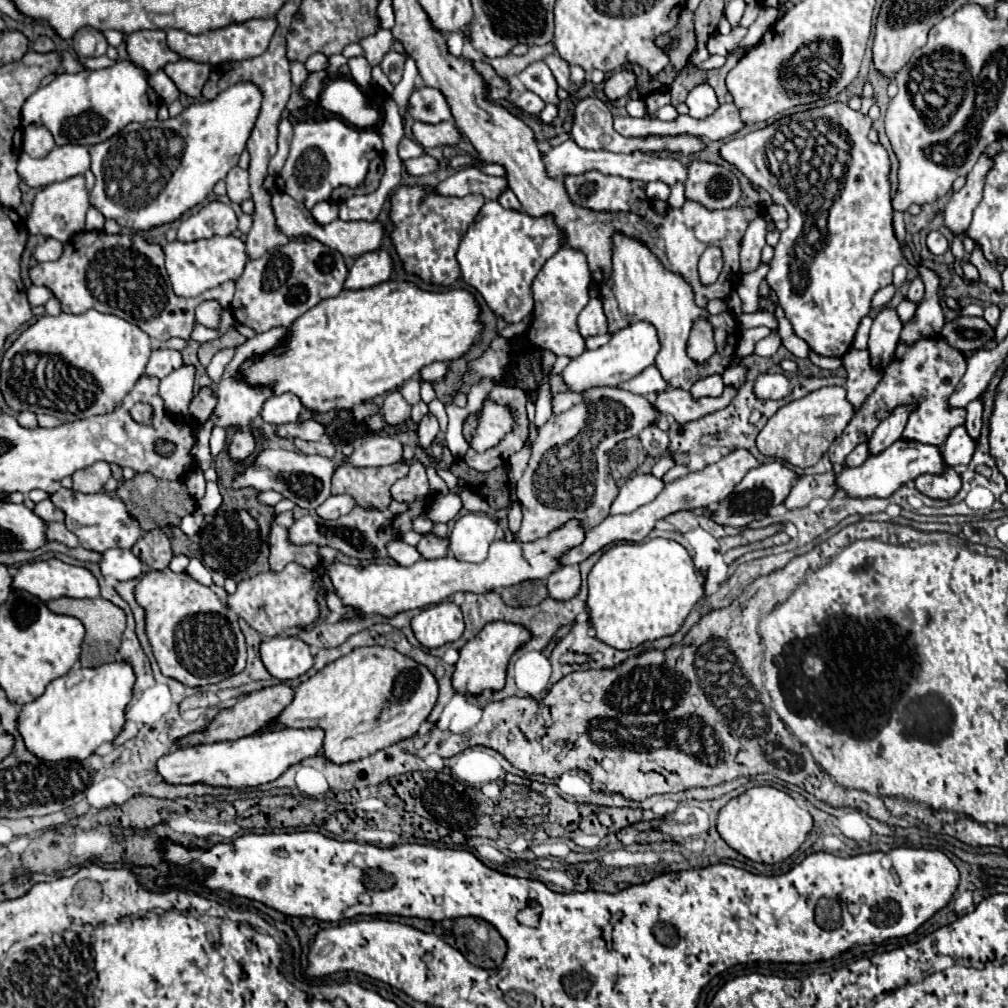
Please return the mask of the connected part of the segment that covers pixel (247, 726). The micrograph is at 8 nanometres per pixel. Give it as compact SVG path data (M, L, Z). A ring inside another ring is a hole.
M276 684L270 688L262 688L256 692L246 694L238 704L234 704L228 710L222 710L214 716L214 720L206 726L206 730L200 732L190 732L188 736L178 738L174 744L178 748L186 746L186 744L204 744L204 742L224 742L224 740L238 740L242 736L250 736L254 732L258 732L260 728L264 728L268 722L274 720L274 716L278 716L278 712L282 712L282 708L286 708L290 704L290 700L294 698L294 690L288 684Z

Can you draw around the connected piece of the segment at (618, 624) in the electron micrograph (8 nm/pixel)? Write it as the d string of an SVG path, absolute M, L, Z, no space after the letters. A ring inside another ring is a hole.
M654 538L648 542L618 544L600 556L600 560L592 566L588 574L586 608L590 624L600 642L616 650L632 650L648 640L658 640L676 634L682 628L686 616L692 612L694 604L702 598L702 594L704 582L700 578L700 572L694 568L686 548L666 538Z

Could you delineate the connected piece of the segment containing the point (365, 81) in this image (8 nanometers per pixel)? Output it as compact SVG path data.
M356 56L356 58L350 58L348 60L348 66L350 66L350 74L352 74L352 80L360 86L360 88L370 88L372 84L372 76L370 76L370 64L366 62L364 56Z

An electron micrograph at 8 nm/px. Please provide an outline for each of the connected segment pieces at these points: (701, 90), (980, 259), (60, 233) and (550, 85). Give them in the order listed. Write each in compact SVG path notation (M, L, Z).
M700 84L696 86L688 98L686 98L686 104L690 108L690 116L696 118L696 120L702 120L702 118L708 118L712 116L716 110L718 110L718 100L716 100L716 94L714 90L708 86L708 84Z
M976 246L976 250L970 254L970 262L978 268L980 274L980 282L990 286L992 290L996 290L998 294L1002 294L1002 278L1000 278L1000 270L992 268L992 264L982 256L980 246Z
M74 176L64 182L54 182L50 186L44 186L30 208L30 216L26 218L26 228L28 232L36 236L46 236L46 238L56 238L60 242L68 242L74 234L84 230L84 218L90 208L88 200L88 190L86 190L86 180L84 176Z
M538 62L538 64L530 64L530 68L526 68L524 72L518 74L518 78L522 80L522 84L538 94L544 102L550 102L550 104L558 104L558 96L556 96L556 80L550 72L550 68L544 64L544 62Z

